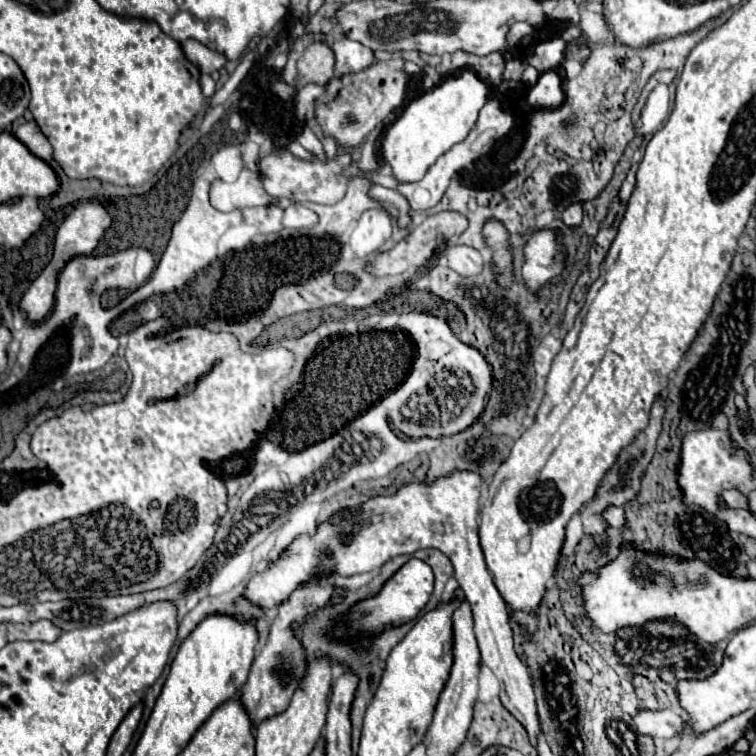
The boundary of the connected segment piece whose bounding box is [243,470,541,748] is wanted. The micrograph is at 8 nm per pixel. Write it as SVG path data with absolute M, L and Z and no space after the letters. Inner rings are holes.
M455 470L453 474L435 478L433 482L407 482L399 490L395 490L393 494L373 496L365 504L359 506L359 512L345 508L345 510L339 512L341 524L339 522L319 522L315 534L299 534L287 548L283 548L275 558L271 558L267 562L267 566L263 570L259 570L245 584L243 596L253 606L257 606L261 610L269 610L275 604L283 604L291 596L293 590L297 590L299 586L303 586L307 582L313 582L317 576L329 576L329 574L351 576L351 574L361 574L361 572L375 572L389 558L393 558L397 554L413 554L419 548L441 550L453 562L455 578L459 582L459 588L463 590L465 598L471 602L473 618L475 618L475 636L477 636L477 642L479 642L481 660L483 660L483 664L487 664L495 672L497 680L501 682L499 698L501 698L503 706L523 724L523 728L529 734L531 744L537 748L539 736L541 736L541 724L539 724L539 716L537 716L537 702L535 702L533 684L531 684L527 668L521 664L521 660L517 658L517 654L513 650L513 630L509 626L507 606L505 606L501 594L497 592L497 588L493 584L493 578L491 578L491 574L485 566L481 546L479 546L479 538L477 538L477 526L479 526L477 518L479 518L481 490L483 490L483 478L477 472ZM375 516L379 516L377 522L373 520Z

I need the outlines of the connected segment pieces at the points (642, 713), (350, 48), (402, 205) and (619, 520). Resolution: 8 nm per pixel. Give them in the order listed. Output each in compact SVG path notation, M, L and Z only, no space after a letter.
M643 708L633 716L633 720L637 730L651 738L673 738L683 732L683 718L675 710Z
M349 38L333 42L331 48L335 52L335 74L355 74L357 70L365 70L365 66L375 62L373 50Z
M375 184L375 186L371 186L369 194L371 194L375 200L379 200L381 206L383 206L387 212L397 212L397 222L399 222L401 228L405 228L405 226L409 226L409 224L413 222L411 216L407 214L407 212L409 212L407 200L405 200L401 194L397 194L395 190L389 190L389 188L383 188L383 186Z
M609 506L609 510L605 510L605 520L609 522L609 526L613 526L613 528L621 528L621 526L625 524L623 508L619 508L619 506Z

